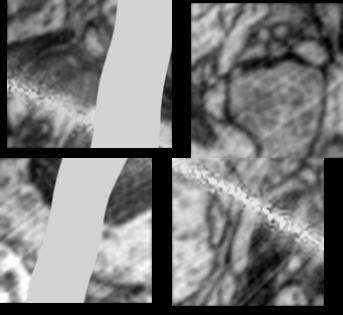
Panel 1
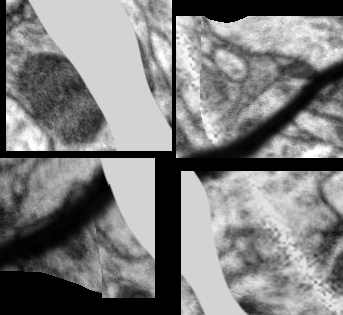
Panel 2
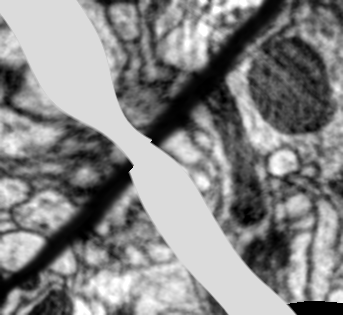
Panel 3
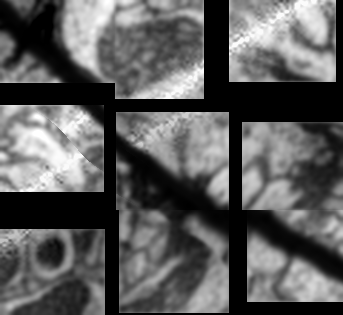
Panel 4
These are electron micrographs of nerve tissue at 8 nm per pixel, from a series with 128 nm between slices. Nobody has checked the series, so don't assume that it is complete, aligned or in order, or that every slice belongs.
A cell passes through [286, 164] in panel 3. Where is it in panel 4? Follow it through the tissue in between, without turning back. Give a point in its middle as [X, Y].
[221, 189]

